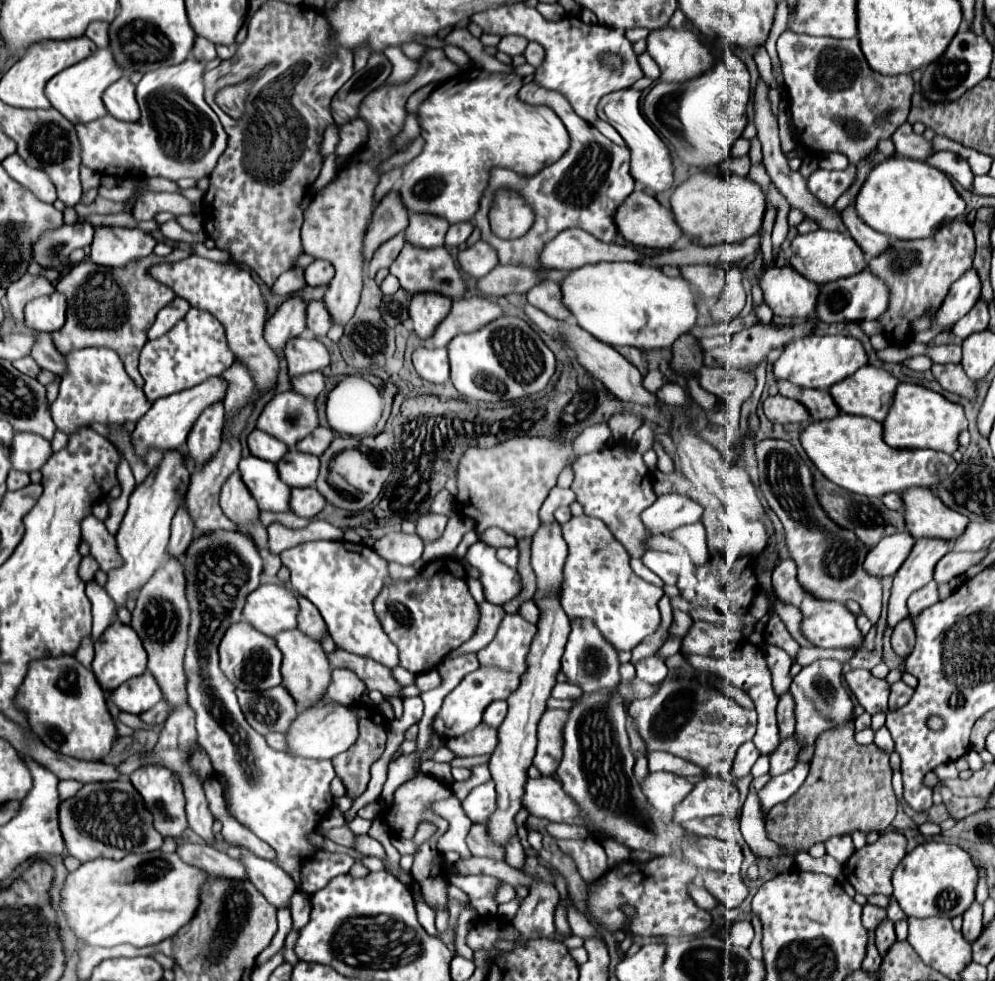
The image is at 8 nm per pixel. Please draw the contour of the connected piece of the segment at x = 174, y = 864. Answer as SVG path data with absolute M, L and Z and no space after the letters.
M129 853L121 861L95 859L83 863L77 871L65 877L59 911L63 913L75 941L95 947L117 947L123 943L133 947L149 947L175 935L185 925L185 921L193 917L193 909L197 909L197 889L201 887L201 881L205 881L205 871L185 865L177 857L177 853Z

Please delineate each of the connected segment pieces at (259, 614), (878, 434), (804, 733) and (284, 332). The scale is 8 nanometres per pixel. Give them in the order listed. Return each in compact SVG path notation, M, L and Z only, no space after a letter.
M263 583L247 597L243 609L243 621L269 637L281 629L297 627L295 617L297 599L293 591L285 589L281 583Z
M845 413L835 419L809 423L801 433L801 445L829 481L867 497L883 497L889 491L901 493L911 487L933 487L947 479L957 467L957 461L941 451L889 447L879 421Z
M817 659L815 663L803 667L795 675L793 683L801 689L805 697L801 699L801 703L795 703L795 739L801 745L801 749L815 745L821 733L853 719L853 701L843 685L843 665L839 661Z
M291 297L265 323L263 337L273 349L273 353L283 351L287 341L299 337L305 331L305 309L307 309L305 301L301 301L299 297Z

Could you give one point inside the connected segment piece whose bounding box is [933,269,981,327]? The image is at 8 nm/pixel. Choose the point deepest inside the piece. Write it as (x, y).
(964, 292)

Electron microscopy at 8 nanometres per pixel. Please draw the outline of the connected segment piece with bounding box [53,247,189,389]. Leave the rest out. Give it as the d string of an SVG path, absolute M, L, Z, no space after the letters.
M175 247L171 255L157 257L149 255L139 263L129 265L129 269L105 269L95 265L93 261L81 261L71 271L59 279L57 291L69 295L69 317L65 325L53 333L53 345L59 353L69 353L69 349L81 347L107 347L113 349L125 365L127 375L135 381L139 389L143 389L143 377L137 371L139 351L147 343L147 329L153 325L159 309L169 305L173 297L173 289L159 283L149 275L149 267L167 261L179 261L189 257L189 251Z

